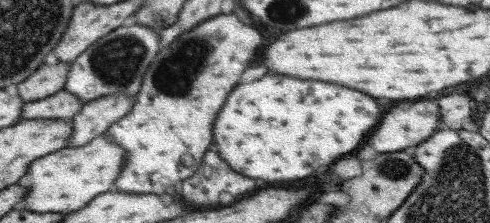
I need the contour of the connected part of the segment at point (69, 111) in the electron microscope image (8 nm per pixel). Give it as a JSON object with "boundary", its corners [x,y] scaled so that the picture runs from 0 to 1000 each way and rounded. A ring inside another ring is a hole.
{"boundary":[[[131,395],[96,439],[47,462],[45,529],[67,538],[104,529],[104,538],[147,538],[161,507],[169,466],[157,430],[137,413]]]}

